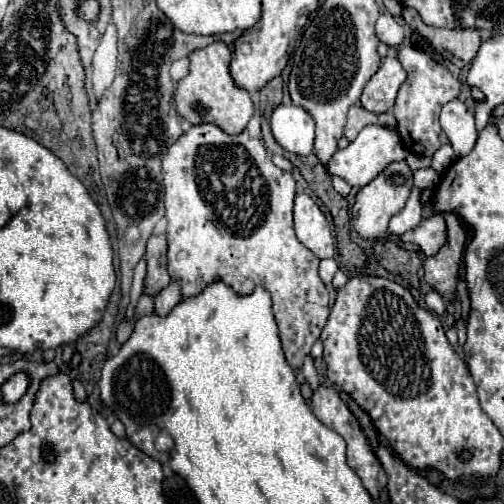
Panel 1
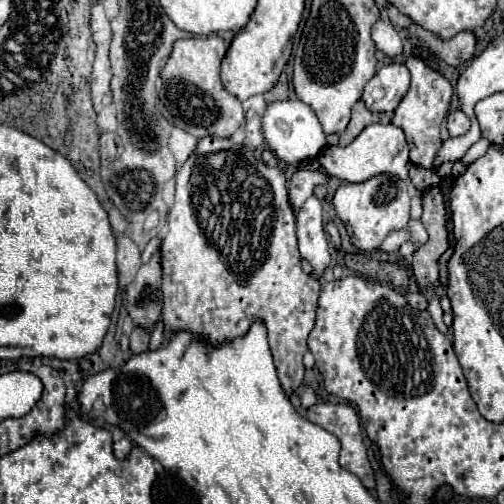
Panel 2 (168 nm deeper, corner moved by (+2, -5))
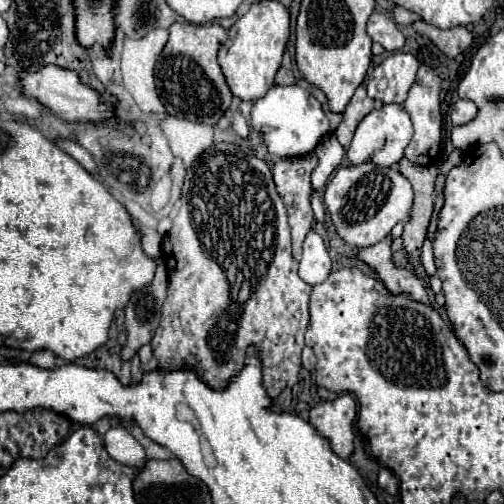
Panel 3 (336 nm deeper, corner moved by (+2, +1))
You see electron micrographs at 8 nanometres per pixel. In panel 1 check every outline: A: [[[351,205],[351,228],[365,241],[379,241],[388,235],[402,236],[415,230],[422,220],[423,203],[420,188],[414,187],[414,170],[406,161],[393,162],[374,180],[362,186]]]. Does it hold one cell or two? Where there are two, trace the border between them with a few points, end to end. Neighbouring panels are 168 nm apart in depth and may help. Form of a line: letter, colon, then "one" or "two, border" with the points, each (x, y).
A: two, border (414, 187), (410, 191), (404, 207), (388, 221), (387, 231), (389, 233)

